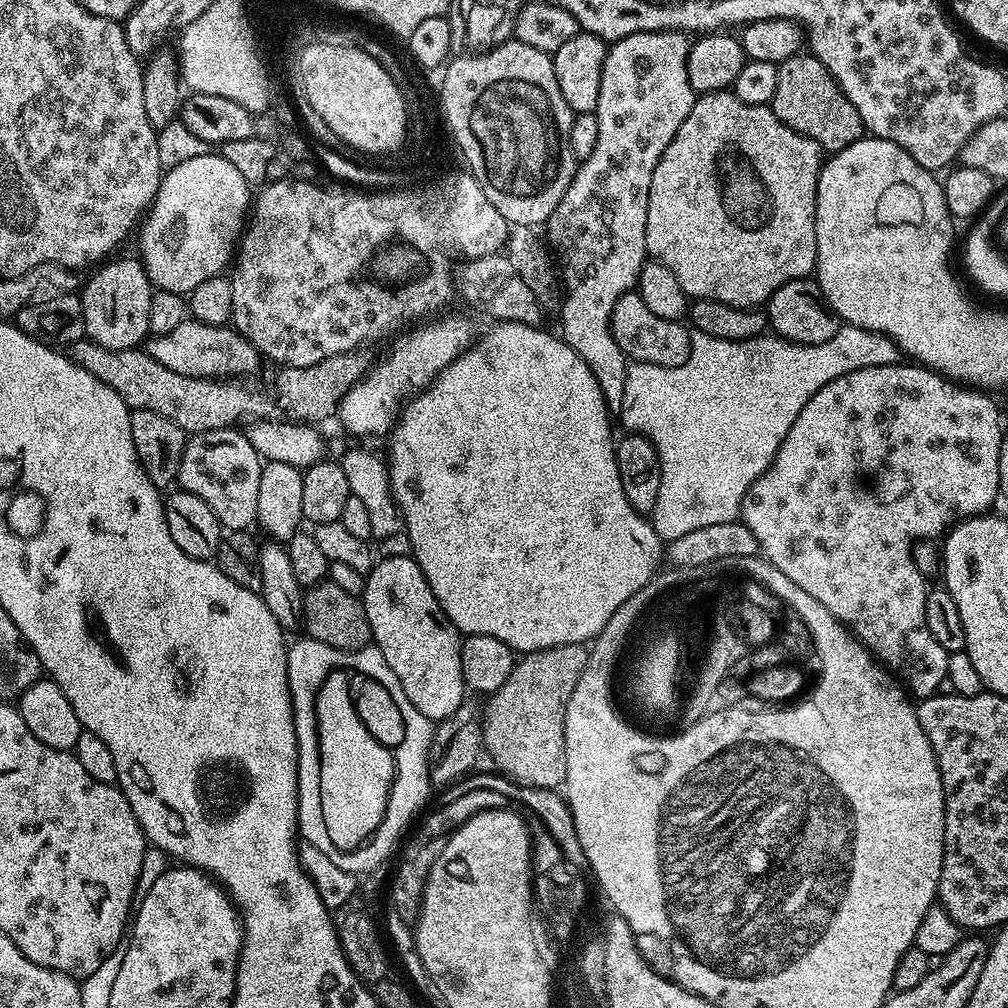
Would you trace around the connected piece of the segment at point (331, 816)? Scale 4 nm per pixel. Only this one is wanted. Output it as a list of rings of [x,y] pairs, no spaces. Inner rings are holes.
[[[350,662],[330,664],[324,676],[318,700],[312,698],[322,824],[338,854],[356,856],[374,846],[384,826],[398,780],[398,752],[404,738],[396,744],[386,744],[368,728],[360,712],[362,674]]]

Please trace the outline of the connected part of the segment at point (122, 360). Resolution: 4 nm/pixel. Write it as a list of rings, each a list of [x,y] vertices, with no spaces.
[[[85,338],[76,340],[75,343],[69,345],[68,356],[74,364],[78,364],[87,370],[88,373],[94,374],[101,384],[109,385],[124,400],[129,409],[154,410],[155,413],[162,414],[163,417],[169,417],[171,421],[174,421],[185,432],[195,434],[210,429],[233,427],[244,418],[246,418],[245,420],[275,419],[279,415],[278,404],[282,409],[294,415],[291,417],[302,422],[320,422],[316,420],[322,420],[330,415],[333,417],[339,409],[343,396],[363,377],[371,365],[372,360],[368,358],[364,350],[357,348],[338,355],[331,355],[330,358],[323,359],[322,362],[315,363],[314,366],[283,367],[278,376],[280,382],[280,398],[278,402],[272,393],[262,388],[249,387],[246,385],[248,383],[242,380],[218,381],[211,377],[177,374],[167,369],[166,366],[154,359],[151,353],[142,348],[110,350],[109,348],[98,346],[97,343]]]

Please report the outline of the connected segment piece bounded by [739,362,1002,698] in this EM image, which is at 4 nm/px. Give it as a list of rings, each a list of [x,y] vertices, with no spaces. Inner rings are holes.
[[[912,362],[866,366],[862,370],[842,374],[842,378],[834,378],[834,382],[826,382],[826,386],[822,386],[822,390],[818,390],[818,394],[814,394],[814,398],[810,398],[806,406],[802,406],[802,414],[794,418],[794,424],[790,426],[786,438],[778,446],[772,465],[751,484],[740,504],[739,519],[750,530],[750,534],[754,534],[764,559],[769,560],[778,570],[782,570],[782,574],[786,574],[786,578],[790,578],[794,586],[802,586],[802,590],[806,590],[810,598],[822,602],[822,606],[826,606],[826,610],[830,610],[830,614],[834,614],[834,618],[838,618],[841,624],[876,657],[877,661],[916,698],[935,696],[941,691],[948,675],[950,654],[942,650],[938,642],[934,642],[934,634],[930,634],[926,626],[928,588],[925,577],[918,572],[912,561],[912,547],[919,540],[943,537],[949,528],[968,519],[969,516],[985,515],[991,509],[988,507],[998,500],[1000,496],[998,458],[1002,429],[1000,429],[1000,412],[996,409],[995,402],[988,396],[991,395],[968,386],[961,386],[927,366],[917,366]],[[863,476],[872,479],[869,488],[864,485]]]

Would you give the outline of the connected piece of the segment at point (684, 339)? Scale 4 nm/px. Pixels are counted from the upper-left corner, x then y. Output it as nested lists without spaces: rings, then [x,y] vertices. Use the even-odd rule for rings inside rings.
[[[635,290],[622,293],[612,307],[611,332],[615,342],[632,362],[667,368],[687,362],[692,349],[692,337],[689,329],[684,329],[682,325],[680,320],[658,318],[658,314],[653,314],[646,307],[646,302],[642,302],[639,292]]]

